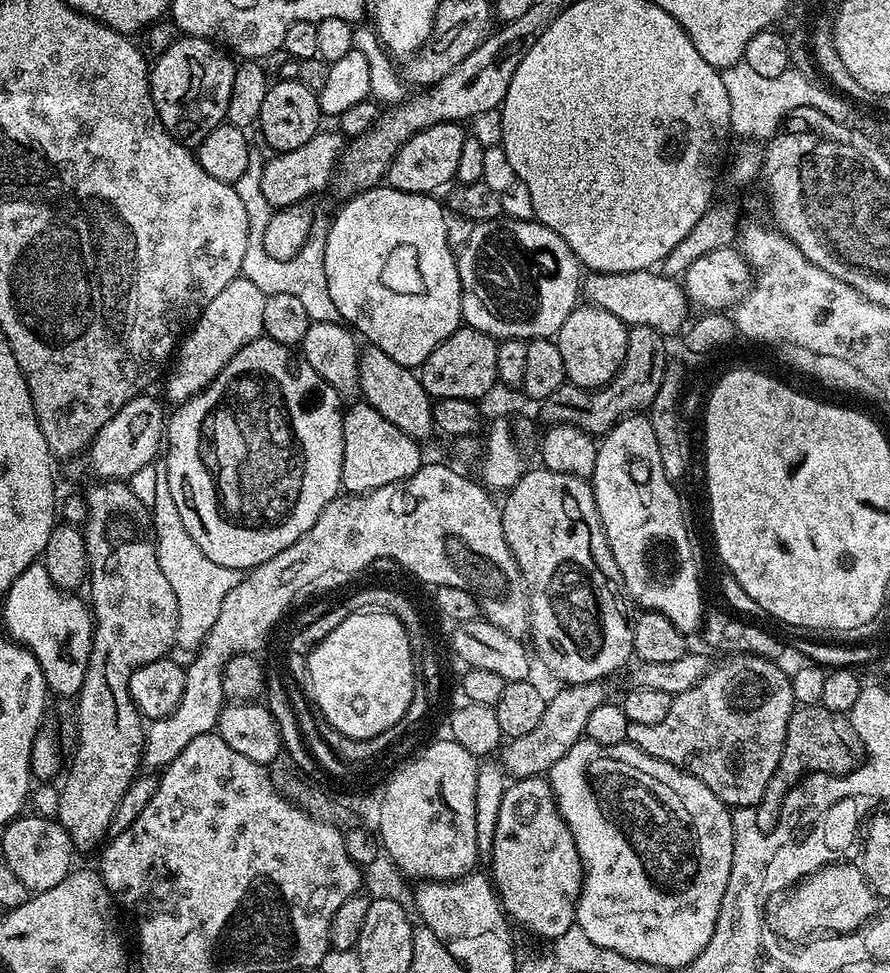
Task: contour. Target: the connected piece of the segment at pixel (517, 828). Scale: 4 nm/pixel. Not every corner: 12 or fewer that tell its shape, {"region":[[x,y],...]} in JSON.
{"region":[[543,775],[509,783],[490,879],[513,925],[555,942],[584,863]]}

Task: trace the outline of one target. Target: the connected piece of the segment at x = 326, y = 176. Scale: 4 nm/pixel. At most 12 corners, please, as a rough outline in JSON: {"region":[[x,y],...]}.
{"region":[[321,130],[298,150],[269,155],[260,183],[269,209],[333,183],[345,148]]}

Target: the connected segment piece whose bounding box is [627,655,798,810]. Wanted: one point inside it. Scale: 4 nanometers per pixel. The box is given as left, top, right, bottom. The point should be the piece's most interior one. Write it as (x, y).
(729, 731)

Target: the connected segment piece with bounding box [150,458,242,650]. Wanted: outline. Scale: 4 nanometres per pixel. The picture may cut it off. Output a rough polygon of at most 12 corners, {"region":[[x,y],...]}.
{"region":[[163,458],[150,528],[178,598],[176,644],[199,649],[239,568],[202,554],[178,515]]}

